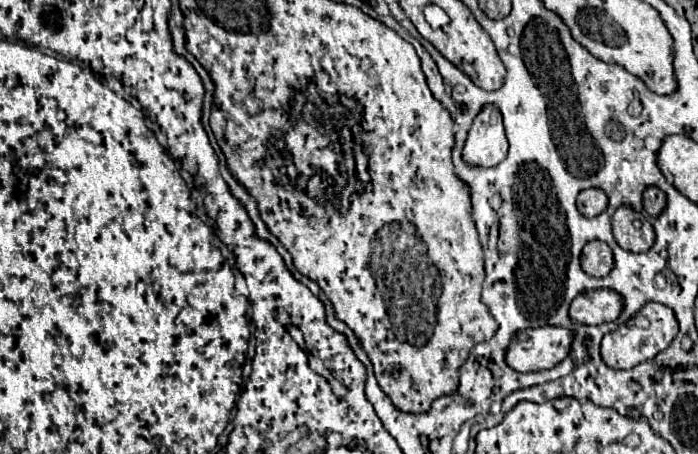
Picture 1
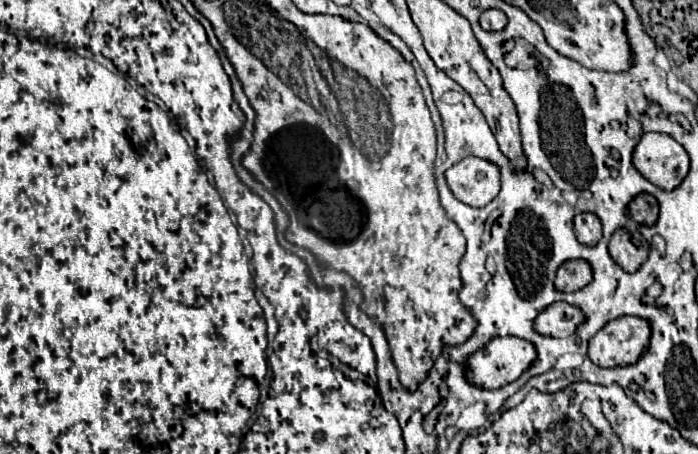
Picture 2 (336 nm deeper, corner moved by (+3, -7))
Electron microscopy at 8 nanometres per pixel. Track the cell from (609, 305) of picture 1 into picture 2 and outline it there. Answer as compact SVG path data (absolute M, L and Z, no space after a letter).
M555 302L547 306L533 322L533 328L541 336L549 338L567 338L577 330L577 324L585 320L583 312L579 308L573 308L565 302Z

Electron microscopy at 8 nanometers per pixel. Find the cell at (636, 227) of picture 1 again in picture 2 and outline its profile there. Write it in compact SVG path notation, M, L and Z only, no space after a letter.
M619 228L609 242L609 254L625 272L637 272L647 260L649 248L645 248L645 244L637 244L627 228Z

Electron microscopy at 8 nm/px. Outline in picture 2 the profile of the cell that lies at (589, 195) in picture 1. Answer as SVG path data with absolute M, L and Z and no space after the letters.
M583 212L575 216L575 236L581 244L595 246L601 240L601 222L595 214Z

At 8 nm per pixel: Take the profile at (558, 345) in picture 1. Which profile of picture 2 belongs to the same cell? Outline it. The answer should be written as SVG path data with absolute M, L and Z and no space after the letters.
M507 336L507 338L493 338L489 340L481 350L469 354L467 358L467 368L465 368L465 378L469 384L481 388L481 390L495 390L501 388L513 380L517 380L525 368L529 368L529 364L533 364L533 356L537 356L533 344L529 344L527 340L515 338L515 336Z

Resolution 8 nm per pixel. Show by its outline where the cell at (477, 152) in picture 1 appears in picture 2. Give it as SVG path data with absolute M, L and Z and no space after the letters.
M469 156L445 172L447 186L463 204L483 208L499 194L499 168Z

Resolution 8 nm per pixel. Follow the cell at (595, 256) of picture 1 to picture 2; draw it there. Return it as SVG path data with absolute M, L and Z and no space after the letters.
M567 260L559 266L553 284L559 292L577 292L587 286L591 278L591 268L585 260Z

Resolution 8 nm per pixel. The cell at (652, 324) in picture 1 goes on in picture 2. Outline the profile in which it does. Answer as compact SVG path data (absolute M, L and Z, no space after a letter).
M621 316L607 322L589 340L589 358L601 368L635 364L649 346L651 328L635 316Z

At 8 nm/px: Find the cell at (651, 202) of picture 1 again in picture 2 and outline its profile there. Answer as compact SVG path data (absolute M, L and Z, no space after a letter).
M639 194L629 202L627 214L637 224L653 226L657 222L657 218L659 218L659 204L651 194Z

